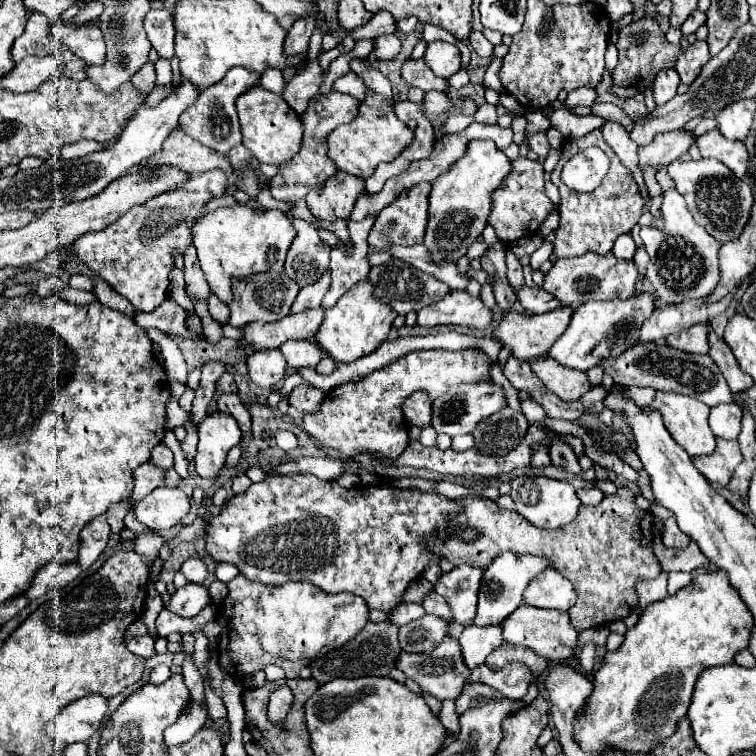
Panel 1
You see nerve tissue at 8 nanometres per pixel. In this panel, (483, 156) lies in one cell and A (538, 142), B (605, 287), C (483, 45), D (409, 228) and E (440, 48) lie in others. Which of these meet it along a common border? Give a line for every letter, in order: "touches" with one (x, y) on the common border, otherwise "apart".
A: apart
B: apart
C: apart
D: touches (427, 212)
E: apart

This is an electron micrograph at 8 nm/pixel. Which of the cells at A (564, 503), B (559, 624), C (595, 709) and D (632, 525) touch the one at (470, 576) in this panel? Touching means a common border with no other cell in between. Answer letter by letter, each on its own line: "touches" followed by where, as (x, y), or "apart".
A: apart
B: apart
C: apart
D: touches (470, 565)

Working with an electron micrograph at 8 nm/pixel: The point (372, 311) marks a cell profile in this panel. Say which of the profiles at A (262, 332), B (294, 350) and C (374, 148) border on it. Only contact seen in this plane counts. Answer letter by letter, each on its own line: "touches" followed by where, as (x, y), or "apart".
A: touches (319, 325)
B: touches (319, 347)
C: apart

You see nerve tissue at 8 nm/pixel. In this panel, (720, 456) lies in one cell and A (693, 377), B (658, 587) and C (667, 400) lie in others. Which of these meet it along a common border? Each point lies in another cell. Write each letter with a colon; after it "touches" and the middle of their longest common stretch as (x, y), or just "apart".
A: apart
B: apart
C: touches (708, 454)

